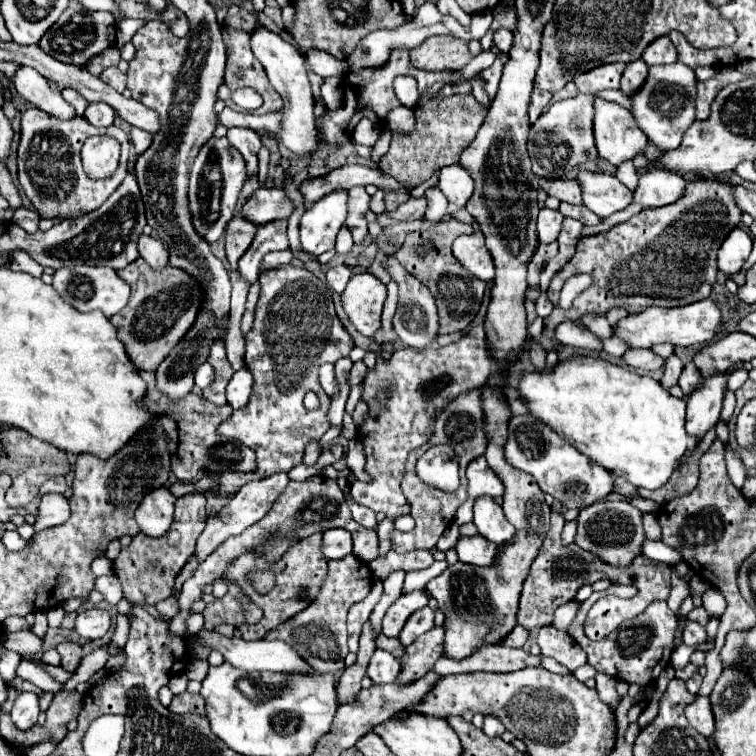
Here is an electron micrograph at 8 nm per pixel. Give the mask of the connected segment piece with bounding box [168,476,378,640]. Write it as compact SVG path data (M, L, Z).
M312 476L304 482L290 482L286 486L286 492L282 492L282 496L278 496L278 500L274 502L274 508L258 522L254 522L252 526L248 526L240 536L234 536L230 540L226 540L224 544L220 544L194 572L192 578L188 578L182 586L182 594L180 594L180 614L176 618L170 620L168 628L180 636L180 638L190 638L188 630L186 630L186 620L192 616L192 604L198 602L204 596L204 586L208 586L212 580L222 578L226 566L240 556L242 552L248 550L258 550L260 554L266 554L268 560L278 560L278 556L282 556L282 552L286 552L286 544L290 544L290 540L294 540L294 536L308 536L310 532L324 532L328 528L346 528L352 532L354 538L354 554L364 560L370 562L374 560L374 556L378 556L378 536L376 530L370 528L362 528L348 510L348 504L344 500L344 494L340 492L336 480L324 478L324 476Z

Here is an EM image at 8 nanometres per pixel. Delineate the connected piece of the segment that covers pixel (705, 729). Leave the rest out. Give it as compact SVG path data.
M696 696L692 704L686 706L686 718L688 722L702 734L702 736L712 736L714 732L714 718L710 710L708 696Z

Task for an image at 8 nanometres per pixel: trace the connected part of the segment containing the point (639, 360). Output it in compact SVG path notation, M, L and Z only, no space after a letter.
M626 350L622 358L624 358L624 362L628 366L640 368L640 370L646 370L646 372L658 370L664 364L664 358L650 352L650 350Z

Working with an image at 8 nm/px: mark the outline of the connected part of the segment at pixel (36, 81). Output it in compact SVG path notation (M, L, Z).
M20 66L16 70L12 78L12 88L20 98L46 112L52 112L52 116L70 118L76 114L74 108L60 96L60 92L52 90L48 80L30 66Z

